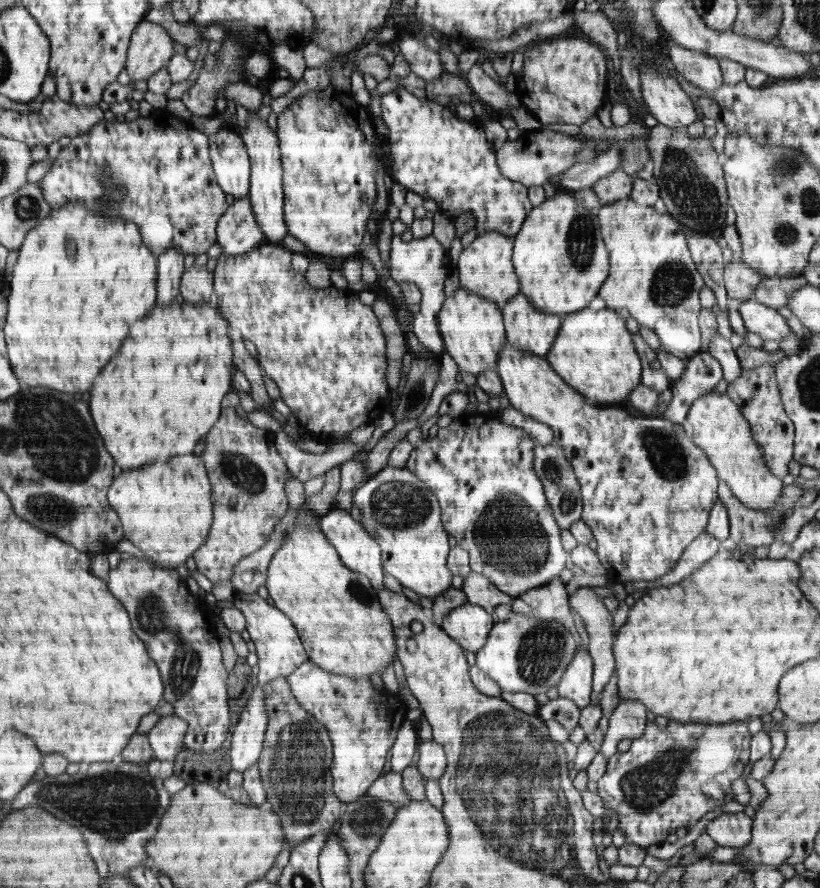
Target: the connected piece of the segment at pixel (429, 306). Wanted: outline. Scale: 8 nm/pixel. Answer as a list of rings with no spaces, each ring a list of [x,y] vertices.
[[[393,234],[390,248],[390,267],[388,269],[391,272],[392,279],[398,284],[402,282],[412,283],[418,287],[421,293],[420,312],[417,323],[413,326],[414,334],[425,350],[429,350],[432,355],[439,357],[445,348],[444,340],[442,340],[438,328],[437,315],[440,313],[446,298],[444,281],[453,269],[449,250],[446,250],[433,235],[404,242],[399,234]]]

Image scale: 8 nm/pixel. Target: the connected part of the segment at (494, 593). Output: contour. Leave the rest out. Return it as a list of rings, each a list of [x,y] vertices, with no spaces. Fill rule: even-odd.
[[[472,570],[463,580],[461,589],[466,593],[468,603],[485,608],[491,615],[494,614],[497,606],[511,604],[514,599],[509,594],[498,590],[486,576]]]

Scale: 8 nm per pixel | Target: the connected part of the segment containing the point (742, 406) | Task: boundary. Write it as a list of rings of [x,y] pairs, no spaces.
[[[762,365],[754,368],[742,368],[742,374],[729,384],[727,395],[738,405],[742,416],[750,423],[750,430],[756,444],[762,449],[763,459],[769,471],[778,478],[786,477],[788,464],[793,458],[793,440],[795,426],[786,416],[781,401],[775,367]]]

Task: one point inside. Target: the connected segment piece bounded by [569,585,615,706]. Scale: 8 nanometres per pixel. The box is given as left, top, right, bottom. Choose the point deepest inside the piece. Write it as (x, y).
(598, 620)

